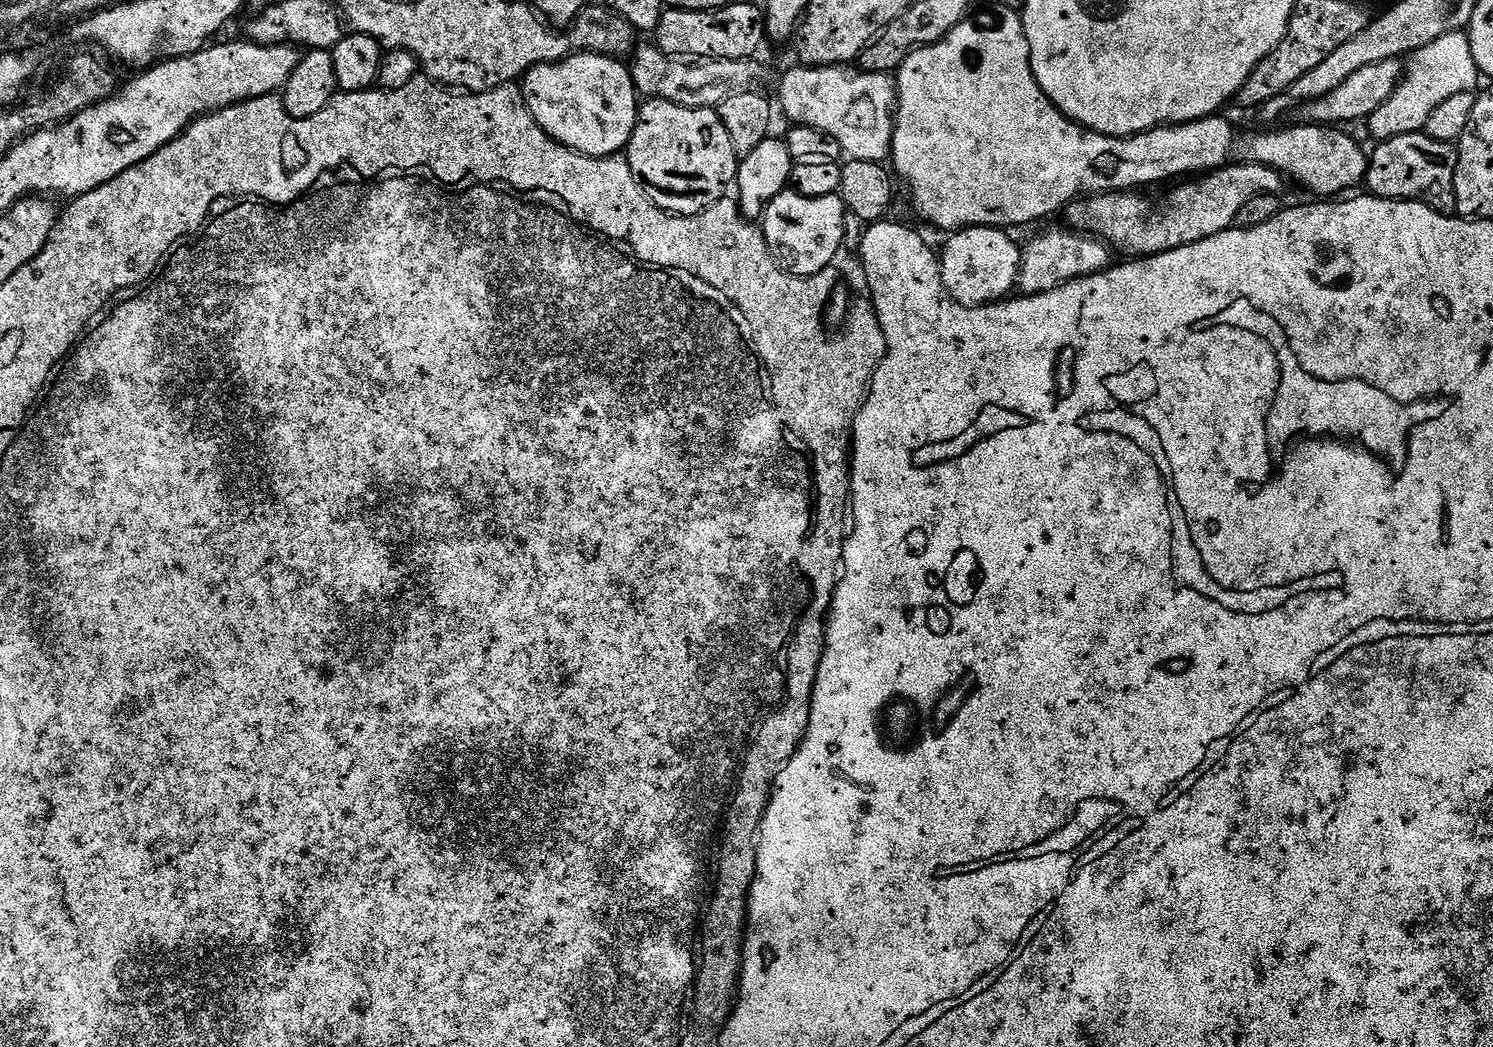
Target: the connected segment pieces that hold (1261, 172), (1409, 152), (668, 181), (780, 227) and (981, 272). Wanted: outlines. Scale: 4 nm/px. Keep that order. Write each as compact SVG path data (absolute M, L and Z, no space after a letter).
M1233 162L1207 173L1203 178L1177 183L1173 187L1177 188L1161 204L1152 205L1144 194L1136 190L1077 198L1066 209L1066 224L1073 232L1099 238L1113 249L1129 252L1129 257L1157 256L1160 252L1190 246L1194 242L1214 238L1214 234L1222 234L1235 225L1238 210L1242 210L1250 198L1258 198L1258 194L1280 196L1283 184L1286 184L1285 177L1270 166Z
M1411 132L1410 134L1402 134L1395 136L1389 140L1381 140L1375 145L1376 149L1371 149L1370 159L1368 162L1368 175L1366 177L1366 188L1371 195L1380 196L1383 200L1418 200L1421 204L1430 205L1435 212L1443 212L1452 214L1456 212L1456 195L1454 194L1454 174L1456 173L1457 149L1452 144L1446 142L1438 142L1434 138L1425 136L1423 132Z
M645 99L636 114L634 134L626 155L630 170L640 181L644 192L660 209L678 216L697 216L729 195L736 182L738 153L716 108L687 108L665 100Z
M791 190L777 194L762 217L762 231L777 264L789 276L817 276L823 268L833 267L832 259L844 244L845 211L839 195L806 198Z
M961 228L951 233L939 253L940 273L946 290L959 304L977 308L983 304L995 304L1013 295L1020 278L1021 245L1011 240L1002 228Z

